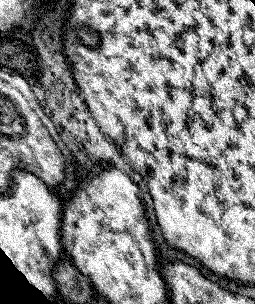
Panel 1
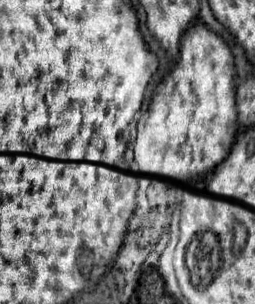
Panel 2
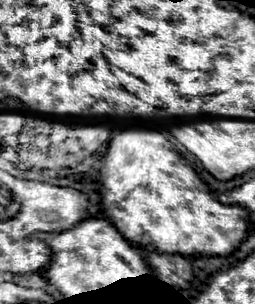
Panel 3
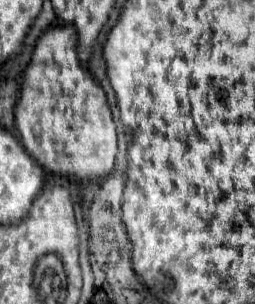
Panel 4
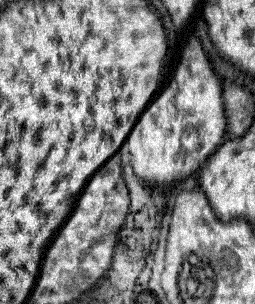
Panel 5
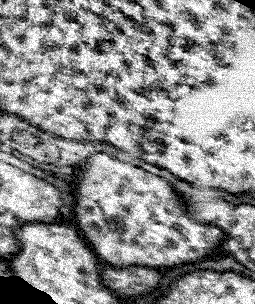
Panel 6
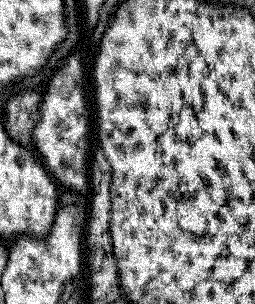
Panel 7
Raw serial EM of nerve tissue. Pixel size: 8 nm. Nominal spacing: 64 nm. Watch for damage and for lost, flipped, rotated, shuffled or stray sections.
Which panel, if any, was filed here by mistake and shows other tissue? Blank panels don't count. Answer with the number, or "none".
none

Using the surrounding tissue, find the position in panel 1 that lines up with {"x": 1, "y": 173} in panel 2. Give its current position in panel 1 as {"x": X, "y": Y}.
{"x": 208, "y": 48}

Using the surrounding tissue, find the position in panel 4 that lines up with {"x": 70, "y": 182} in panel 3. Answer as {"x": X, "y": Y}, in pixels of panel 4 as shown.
{"x": 78, "y": 202}

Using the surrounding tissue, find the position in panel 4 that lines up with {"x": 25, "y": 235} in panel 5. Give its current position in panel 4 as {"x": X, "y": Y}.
{"x": 239, "y": 226}

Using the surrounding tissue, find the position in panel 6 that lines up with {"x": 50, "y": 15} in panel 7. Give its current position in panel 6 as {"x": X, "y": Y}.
{"x": 232, "y": 281}

